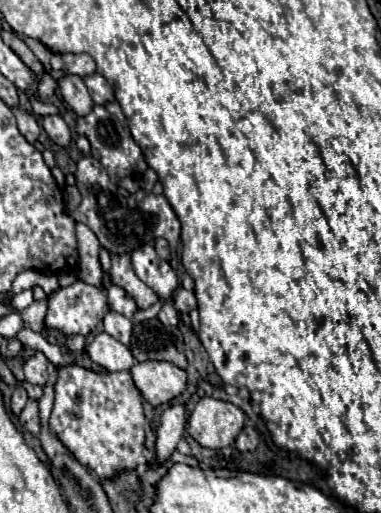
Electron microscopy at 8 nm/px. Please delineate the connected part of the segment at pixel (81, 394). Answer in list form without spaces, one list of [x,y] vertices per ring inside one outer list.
[[[62,366],[58,368],[58,382],[54,386],[54,410],[50,416],[50,428],[62,440],[62,444],[76,456],[76,460],[94,472],[100,480],[114,480],[120,472],[132,472],[138,464],[148,464],[144,456],[146,442],[146,418],[142,410],[142,396],[134,386],[134,380],[128,372],[108,372],[96,374],[80,366]]]

